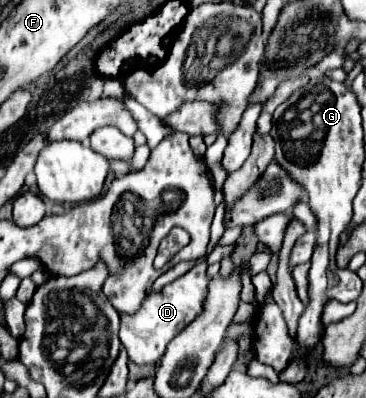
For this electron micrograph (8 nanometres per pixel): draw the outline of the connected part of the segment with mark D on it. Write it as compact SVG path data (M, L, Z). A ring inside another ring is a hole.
M196 263L188 273L178 277L176 281L164 285L160 291L152 291L146 295L142 301L142 307L134 315L122 315L122 327L120 327L120 341L128 351L128 357L134 363L146 365L146 363L156 363L164 351L166 345L174 335L178 335L200 311L202 311L202 301L206 297L206 287L208 287L208 275L206 275L206 263Z

